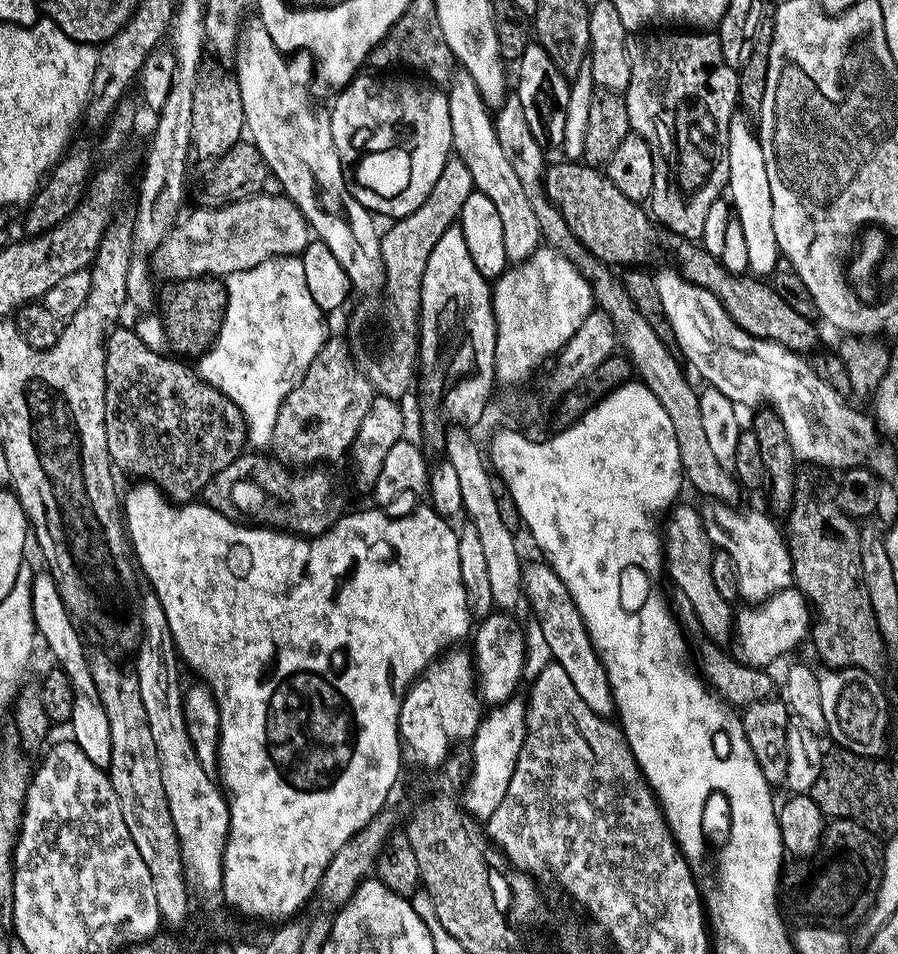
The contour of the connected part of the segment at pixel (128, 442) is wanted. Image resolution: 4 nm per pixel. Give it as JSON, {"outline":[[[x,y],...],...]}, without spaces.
{"outline":[[[116,326],[109,331],[108,338],[104,342],[104,365],[106,366],[106,442],[108,443],[108,456],[117,469],[125,468],[130,475],[136,476],[141,481],[155,484],[169,500],[177,505],[195,501],[203,493],[205,486],[218,474],[218,470],[226,470],[230,462],[234,462],[245,451],[248,439],[248,426],[244,423],[244,416],[238,410],[234,402],[230,402],[228,396],[223,396],[216,388],[211,388],[206,381],[200,379],[195,371],[187,368],[185,361],[173,358],[164,352],[155,352],[146,346],[145,342],[136,333],[135,327],[120,328]]]}

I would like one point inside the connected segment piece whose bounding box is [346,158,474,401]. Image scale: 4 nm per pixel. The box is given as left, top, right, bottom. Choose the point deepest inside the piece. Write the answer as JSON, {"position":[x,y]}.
{"position":[383,338]}

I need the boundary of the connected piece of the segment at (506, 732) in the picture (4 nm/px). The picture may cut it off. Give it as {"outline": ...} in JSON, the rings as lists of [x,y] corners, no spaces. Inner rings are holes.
{"outline":[[[509,698],[503,704],[493,707],[483,717],[476,734],[470,741],[472,747],[472,773],[468,776],[468,789],[463,789],[462,803],[471,816],[487,822],[498,810],[498,802],[506,798],[506,786],[514,774],[518,754],[528,733],[528,706],[523,699]]]}

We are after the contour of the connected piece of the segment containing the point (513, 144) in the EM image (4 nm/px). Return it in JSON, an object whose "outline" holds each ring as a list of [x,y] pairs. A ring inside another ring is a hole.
{"outline":[[[509,95],[494,116],[494,125],[498,136],[499,145],[510,152],[514,172],[522,184],[522,190],[530,198],[531,206],[538,217],[541,237],[556,251],[563,251],[565,256],[572,260],[584,277],[588,279],[588,285],[592,288],[592,298],[595,307],[606,313],[616,321],[618,340],[622,345],[635,373],[639,376],[649,390],[662,402],[662,410],[670,414],[670,423],[674,426],[674,438],[678,438],[680,447],[680,461],[684,467],[684,475],[689,485],[693,484],[703,497],[713,500],[732,502],[742,489],[733,473],[714,458],[710,445],[706,442],[706,433],[702,426],[702,410],[700,409],[700,392],[692,389],[690,381],[684,377],[681,361],[677,353],[664,345],[662,337],[656,333],[656,328],[636,309],[628,288],[615,276],[613,269],[575,239],[567,226],[563,214],[545,195],[545,169],[543,147],[530,134],[526,124],[526,116],[522,111],[522,104],[518,98]],[[497,112],[499,112],[497,114]]]}

